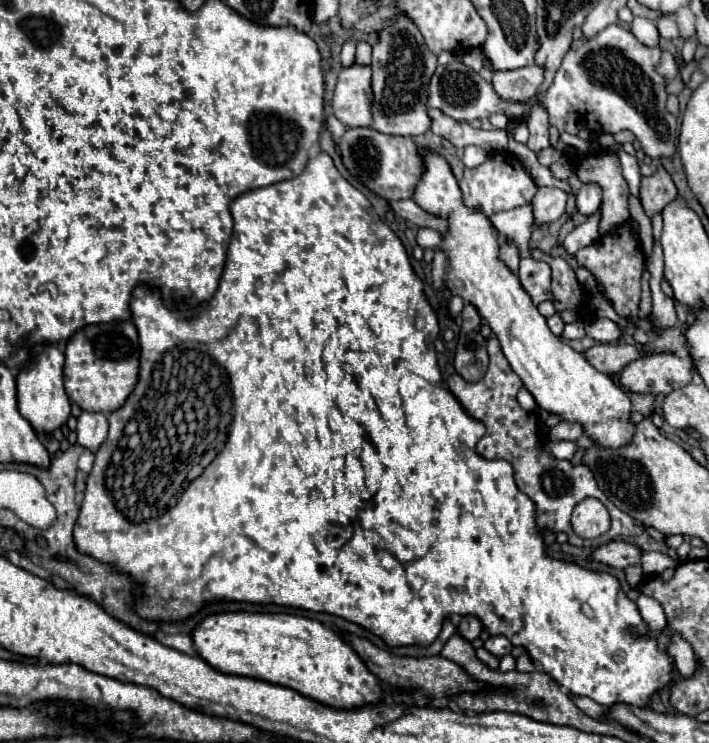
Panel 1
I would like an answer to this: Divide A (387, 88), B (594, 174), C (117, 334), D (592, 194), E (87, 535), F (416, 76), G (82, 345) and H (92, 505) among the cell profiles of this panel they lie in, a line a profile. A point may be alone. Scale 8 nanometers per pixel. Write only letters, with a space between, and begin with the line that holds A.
A F
B
C G
D
E H

